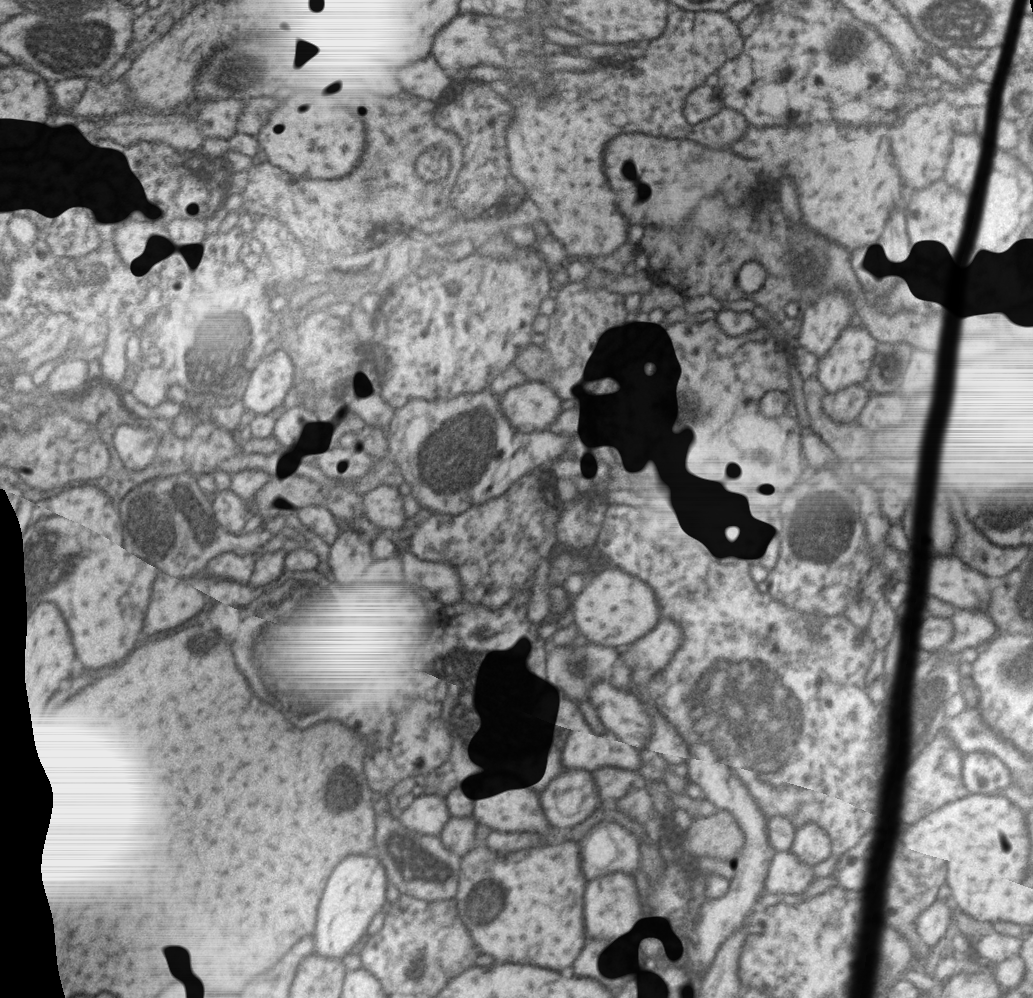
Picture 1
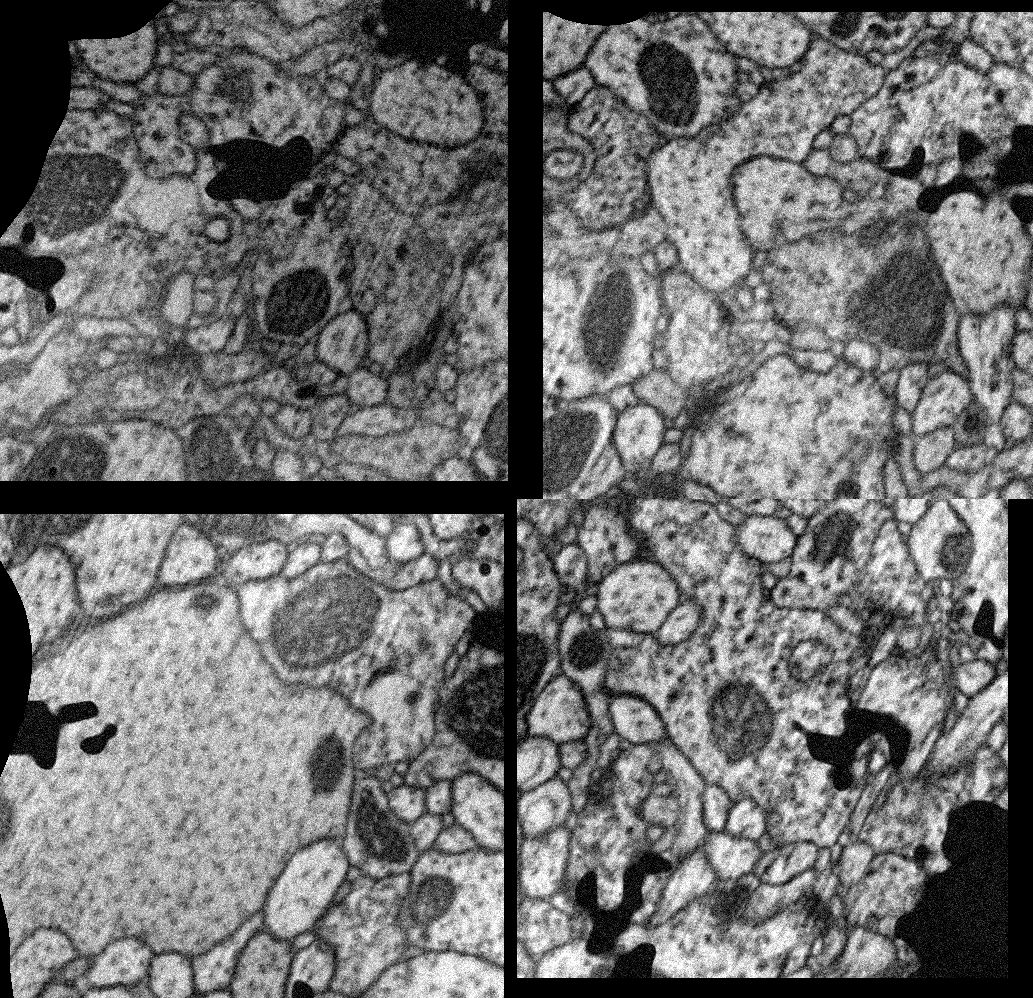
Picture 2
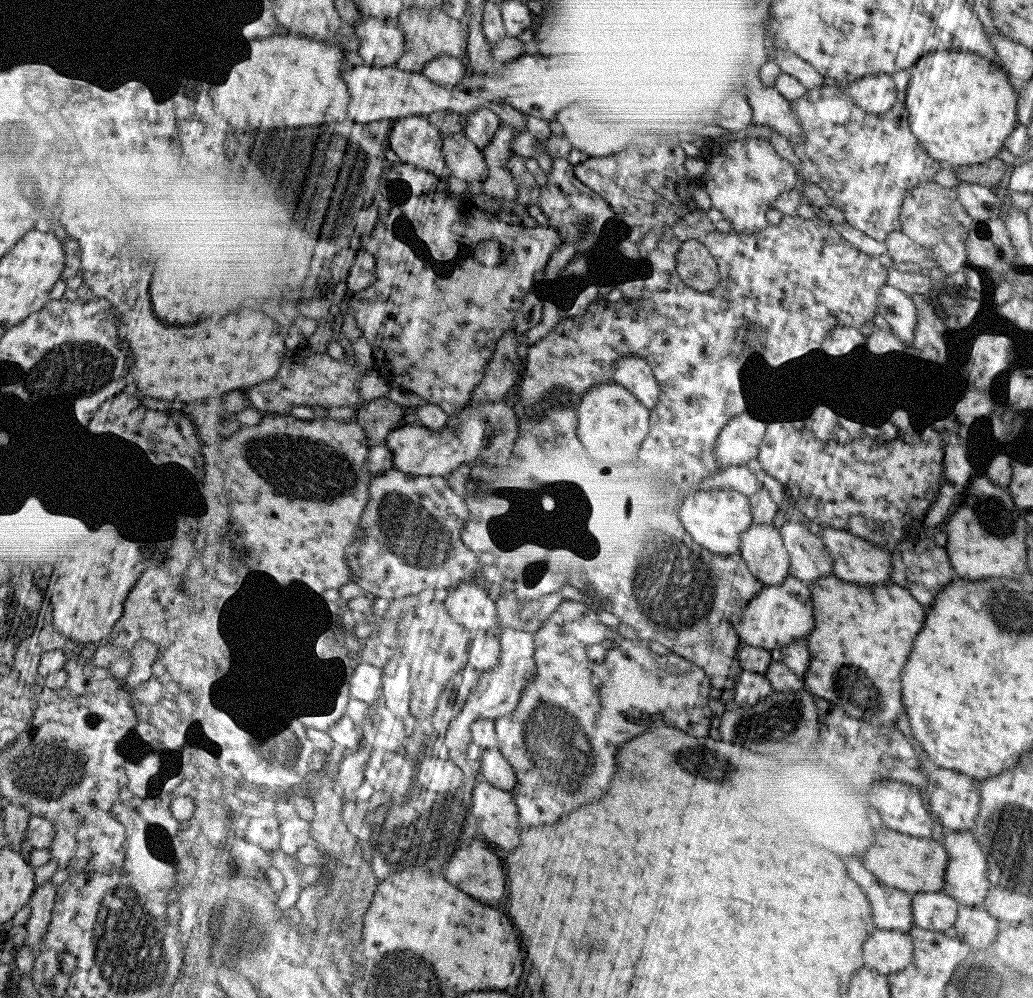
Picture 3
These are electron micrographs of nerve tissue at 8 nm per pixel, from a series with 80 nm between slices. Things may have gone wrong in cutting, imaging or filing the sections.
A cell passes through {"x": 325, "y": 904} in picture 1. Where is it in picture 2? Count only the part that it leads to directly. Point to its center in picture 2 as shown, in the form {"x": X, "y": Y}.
{"x": 308, "y": 885}

